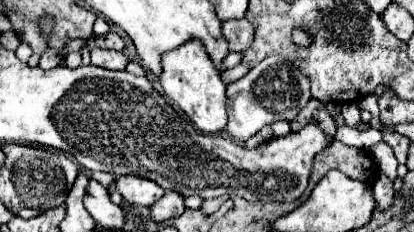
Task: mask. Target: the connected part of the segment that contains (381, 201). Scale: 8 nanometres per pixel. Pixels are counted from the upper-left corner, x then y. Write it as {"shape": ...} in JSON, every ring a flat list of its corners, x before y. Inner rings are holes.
{"shape":[[378,172,373,186,377,206,383,210,390,207,394,198,393,183,382,172],[377,182,377,183,376,183]]}

